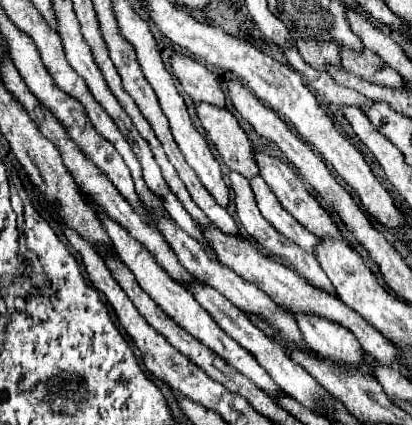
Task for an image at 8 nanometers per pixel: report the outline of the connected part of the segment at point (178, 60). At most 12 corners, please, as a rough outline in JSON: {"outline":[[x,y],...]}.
{"outline":[[188,55],[170,57],[172,75],[196,103],[224,107],[220,81]]}

